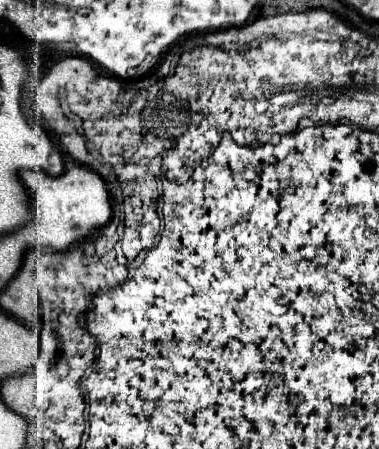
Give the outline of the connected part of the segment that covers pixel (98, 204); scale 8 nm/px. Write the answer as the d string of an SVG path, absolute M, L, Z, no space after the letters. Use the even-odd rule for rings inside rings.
M72 166L56 178L40 170L22 170L20 182L32 194L32 212L50 222L54 250L66 250L70 244L88 238L98 228L106 226L112 218L106 182L90 168Z

